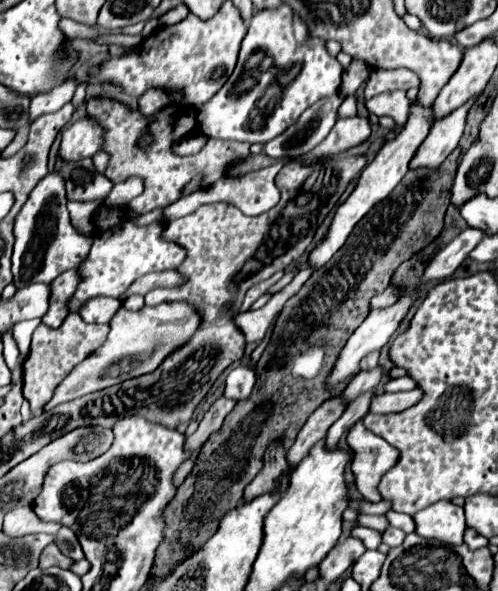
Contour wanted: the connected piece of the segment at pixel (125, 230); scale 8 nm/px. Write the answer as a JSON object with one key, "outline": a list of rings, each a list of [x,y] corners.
{"outline":[[[122,219],[120,225],[104,229],[96,235],[84,265],[80,265],[80,285],[76,287],[74,297],[68,301],[70,311],[78,311],[86,301],[92,297],[108,295],[108,297],[122,297],[128,287],[146,273],[164,271],[164,269],[178,269],[186,259],[186,249],[164,239],[164,221],[156,219],[150,225],[138,227],[130,219]]]}

